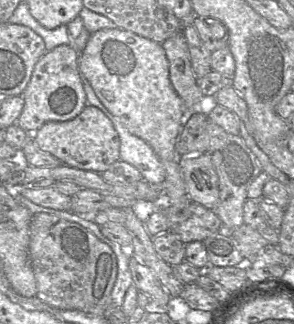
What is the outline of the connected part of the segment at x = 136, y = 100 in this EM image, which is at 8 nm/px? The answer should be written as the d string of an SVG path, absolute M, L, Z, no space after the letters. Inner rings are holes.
M120 28L92 33L79 54L78 68L103 106L133 135L148 143L165 170L162 183L169 204L189 201L175 149L185 123L186 108L169 78L169 62L162 44Z

